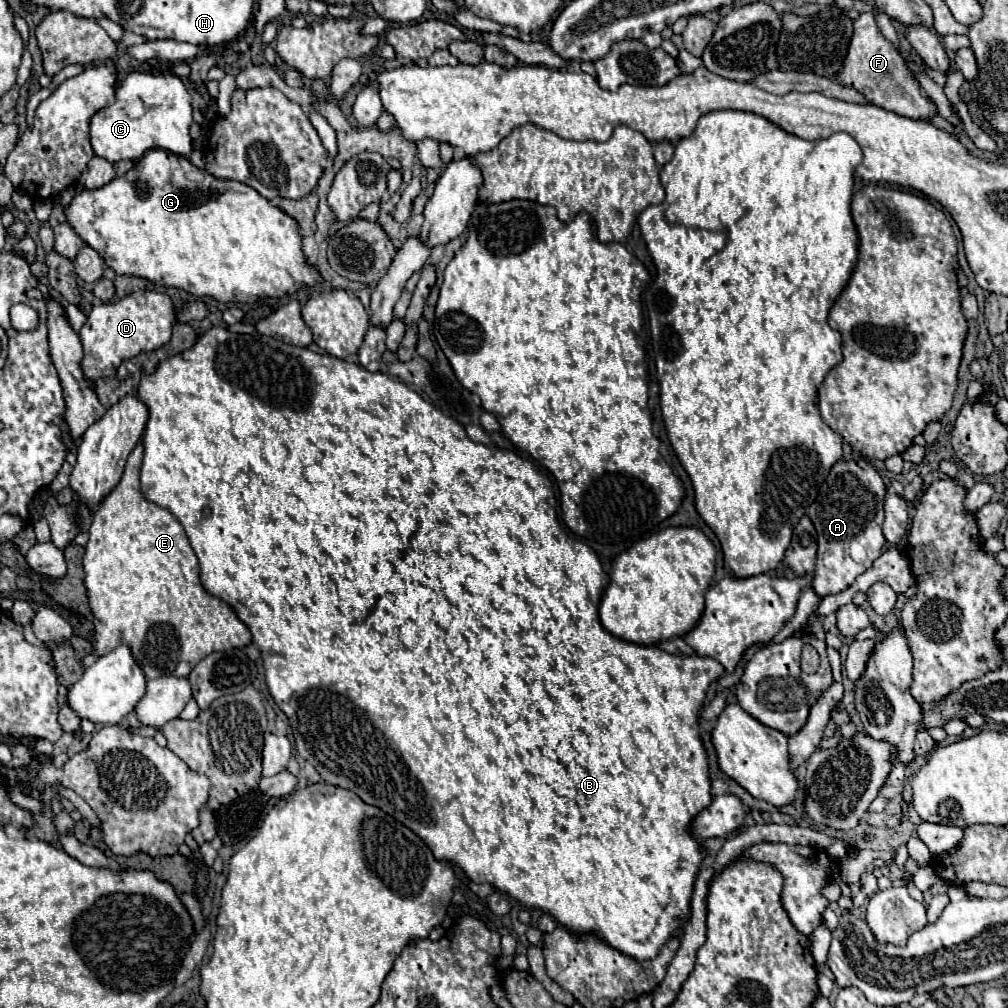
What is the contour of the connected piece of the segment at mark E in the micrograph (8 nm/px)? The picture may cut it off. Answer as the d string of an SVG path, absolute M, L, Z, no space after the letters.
M139 443L125 465L125 473L119 485L103 499L93 515L93 525L89 529L89 543L85 547L83 569L85 569L85 589L89 597L89 607L95 615L95 635L93 635L93 655L105 655L117 645L127 645L141 665L147 681L157 677L187 677L191 669L205 659L209 653L243 649L251 643L251 633L235 611L219 597L209 595L199 581L199 561L189 545L189 539L181 523L163 507L147 501L139 489L139 469L141 469L143 445Z

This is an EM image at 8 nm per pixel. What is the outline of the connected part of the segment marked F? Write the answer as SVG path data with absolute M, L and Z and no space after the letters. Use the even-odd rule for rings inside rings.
M861 13L855 21L855 31L849 43L849 53L845 57L845 65L841 73L833 77L843 87L857 89L871 105L877 105L885 111L893 111L897 115L929 121L937 115L937 105L921 93L919 81L909 69L903 53L891 41L887 41L875 25L875 13Z

